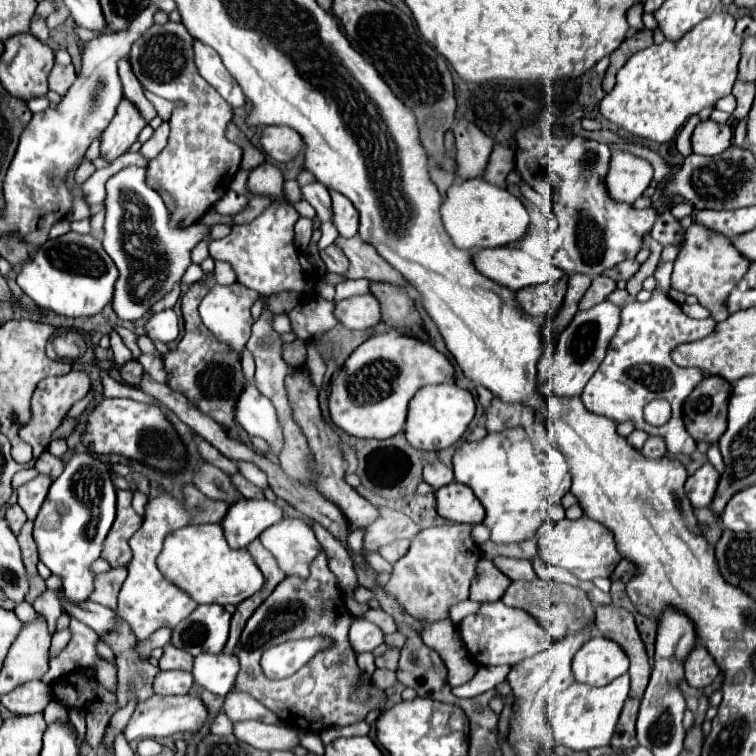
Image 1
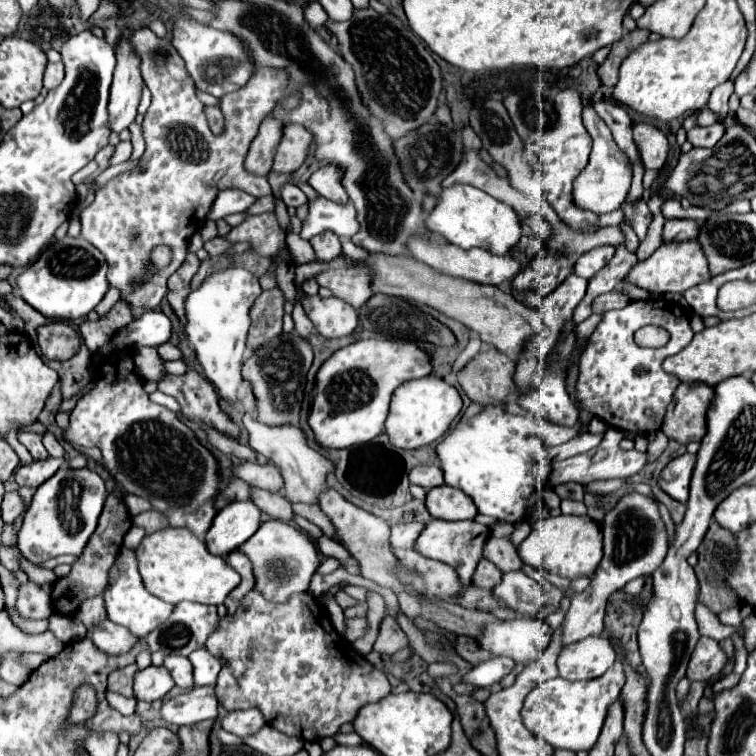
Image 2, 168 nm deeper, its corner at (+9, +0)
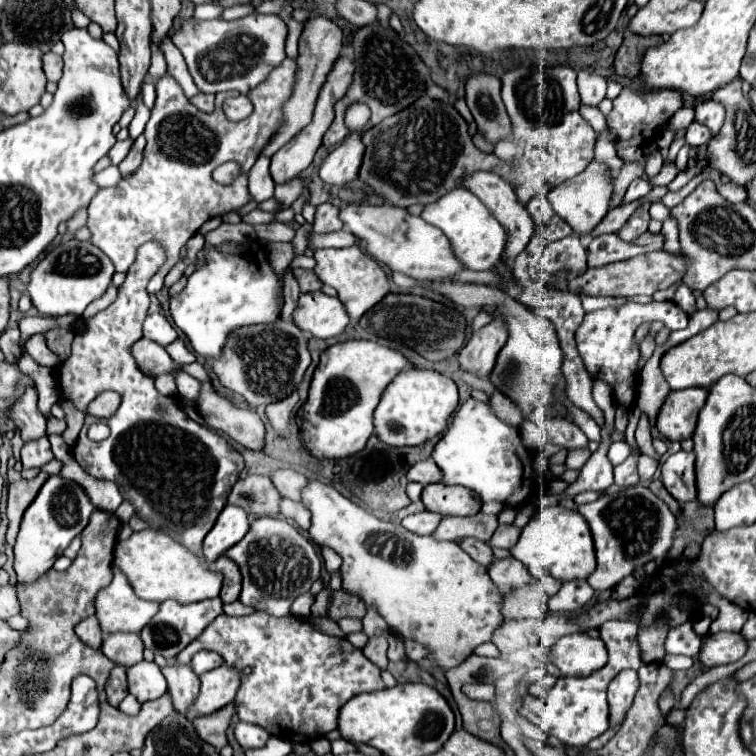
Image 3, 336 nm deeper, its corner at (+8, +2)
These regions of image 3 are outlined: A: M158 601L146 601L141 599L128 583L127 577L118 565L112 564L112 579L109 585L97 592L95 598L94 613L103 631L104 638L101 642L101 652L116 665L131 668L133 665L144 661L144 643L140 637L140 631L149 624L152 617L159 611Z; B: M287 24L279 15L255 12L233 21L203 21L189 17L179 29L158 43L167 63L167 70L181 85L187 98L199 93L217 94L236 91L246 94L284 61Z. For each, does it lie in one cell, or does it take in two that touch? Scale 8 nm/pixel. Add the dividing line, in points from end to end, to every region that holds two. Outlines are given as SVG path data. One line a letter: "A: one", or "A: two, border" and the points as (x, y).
A: two, border (139, 634), (115, 631), (104, 635)
B: two, border (170, 36), (170, 40), (183, 57), (192, 81), (201, 92)

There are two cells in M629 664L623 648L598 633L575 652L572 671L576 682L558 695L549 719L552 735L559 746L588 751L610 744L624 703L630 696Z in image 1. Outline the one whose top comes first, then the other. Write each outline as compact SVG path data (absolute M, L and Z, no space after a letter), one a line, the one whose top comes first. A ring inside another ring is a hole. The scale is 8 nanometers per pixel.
M598 633L575 652L572 671L576 682L604 687L628 673L630 661L623 648Z
M620 675L614 682L604 687L595 687L573 682L564 689L556 700L554 711L549 719L552 735L559 746L575 751L588 751L591 748L610 744L625 701L629 698L630 676Z

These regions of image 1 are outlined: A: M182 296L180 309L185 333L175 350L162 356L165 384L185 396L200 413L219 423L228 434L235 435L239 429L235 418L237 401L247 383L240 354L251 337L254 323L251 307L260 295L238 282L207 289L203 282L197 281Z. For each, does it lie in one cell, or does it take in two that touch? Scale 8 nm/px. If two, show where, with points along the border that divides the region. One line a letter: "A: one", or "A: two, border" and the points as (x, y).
A: two, border (210, 289), (198, 304), (199, 318), (219, 341), (230, 345), (239, 354)

